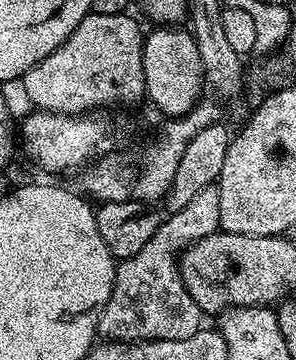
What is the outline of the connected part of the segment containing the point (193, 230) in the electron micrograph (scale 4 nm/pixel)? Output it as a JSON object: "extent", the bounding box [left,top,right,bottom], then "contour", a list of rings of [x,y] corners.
{"extent":[99,186,220,342],"contour":[[[216,186],[202,190],[189,204],[182,206],[182,210],[165,215],[154,238],[150,238],[134,258],[117,263],[114,286],[100,315],[99,335],[105,341],[135,342],[185,340],[201,331],[202,313],[182,282],[178,257],[195,240],[219,228],[220,190]]]}

